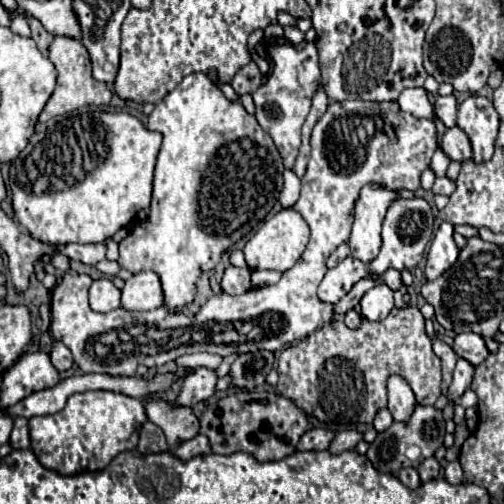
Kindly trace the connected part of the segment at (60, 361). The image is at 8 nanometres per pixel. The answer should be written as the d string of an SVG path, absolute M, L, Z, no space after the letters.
M59 340L53 342L53 348L51 348L49 356L51 356L51 362L53 362L53 366L55 366L57 370L69 370L69 368L73 366L71 350L69 350L63 342L59 342Z

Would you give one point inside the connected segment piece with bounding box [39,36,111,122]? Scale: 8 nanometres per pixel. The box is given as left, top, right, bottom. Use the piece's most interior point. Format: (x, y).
(76, 87)

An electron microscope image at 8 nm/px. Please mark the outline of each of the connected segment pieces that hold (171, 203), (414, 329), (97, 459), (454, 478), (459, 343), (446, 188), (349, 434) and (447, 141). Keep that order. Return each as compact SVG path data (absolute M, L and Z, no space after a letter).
M189 74L151 112L149 130L163 134L153 182L149 218L119 242L119 266L129 272L151 270L161 278L165 306L171 312L185 310L195 298L195 282L201 268L215 268L221 254L243 234L251 232L249 220L263 220L283 188L283 162L271 136L259 126L241 100L229 100L205 74Z
M405 308L405 310L391 310L385 320L371 322L367 318L361 320L357 328L347 328L343 320L331 320L323 328L309 334L295 346L289 346L279 356L279 382L277 390L281 396L287 396L293 404L303 408L307 416L317 418L325 424L369 424L373 422L375 414L387 406L387 378L397 374L405 378L417 398L417 404L431 406L441 394L441 360L435 356L431 348L431 340L425 332L425 318L419 308Z
M95 390L73 394L67 406L53 416L29 418L29 440L31 450L45 468L53 468L61 474L103 470L119 452L137 446L139 430L145 422L147 412L139 398Z
M459 460L449 462L445 466L445 480L449 484L461 484L463 482L463 470L459 466Z
M465 332L465 334L459 334L455 338L455 344L453 344L453 350L459 358L465 358L469 360L473 366L481 364L487 356L489 356L489 350L485 346L485 340L475 334L475 332Z
M435 178L435 184L431 188L435 194L451 194L455 190L455 182L449 178Z
M347 430L347 432L339 432L339 434L335 434L335 438L331 440L331 444L329 444L329 452L331 454L339 454L339 452L345 452L345 450L353 450L355 448L355 444L361 440L363 436L359 434L359 432L355 432L355 430Z
M455 126L455 128L447 128L447 132L443 134L441 138L441 150L451 158L451 160L457 160L457 162L463 162L463 160L469 160L473 156L471 152L471 142L467 138L467 134Z

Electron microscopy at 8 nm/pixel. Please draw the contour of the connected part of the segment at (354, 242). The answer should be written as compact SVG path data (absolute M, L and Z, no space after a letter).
M365 186L355 204L355 222L349 238L351 256L361 262L371 262L381 248L381 222L389 204L397 200L393 190L381 186Z

